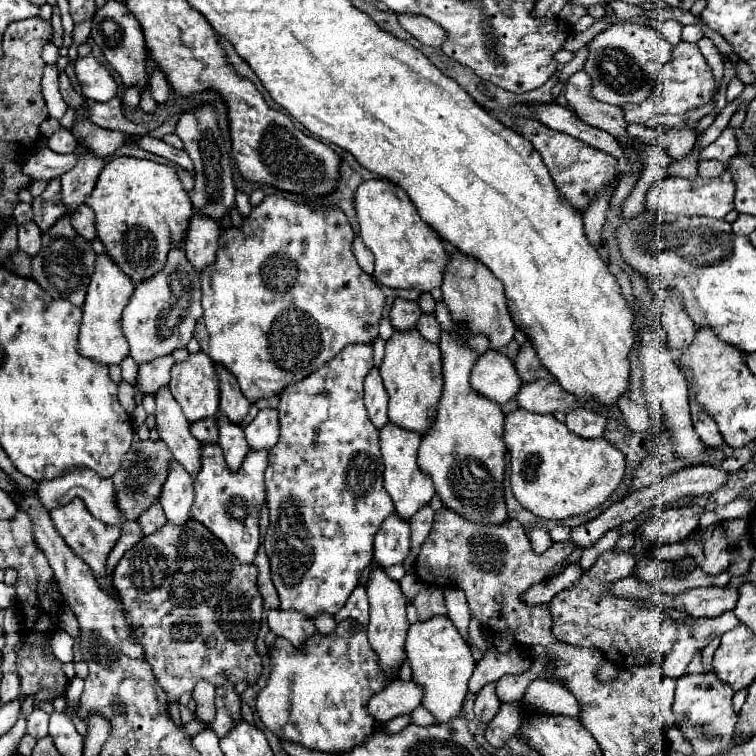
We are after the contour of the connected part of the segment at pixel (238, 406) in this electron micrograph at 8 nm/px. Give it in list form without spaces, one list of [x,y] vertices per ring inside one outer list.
[[[216,365],[216,369],[220,375],[220,413],[226,415],[232,423],[240,425],[248,415],[250,401],[242,397],[242,391],[238,389],[238,381],[234,381],[234,377],[226,373],[226,369],[222,369],[220,365]]]

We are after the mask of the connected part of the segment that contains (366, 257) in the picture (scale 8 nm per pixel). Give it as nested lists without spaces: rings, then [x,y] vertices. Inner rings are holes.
[[[358,235],[354,237],[354,255],[356,255],[360,267],[362,267],[368,275],[372,275],[372,273],[374,273],[374,255],[362,245],[362,241],[360,241]]]

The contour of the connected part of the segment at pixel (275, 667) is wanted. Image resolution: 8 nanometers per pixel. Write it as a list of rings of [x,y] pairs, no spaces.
[[[336,625],[332,635],[318,635],[318,641],[310,645],[310,653],[298,653],[290,641],[278,637],[270,651],[270,661],[272,673],[268,687],[256,699],[256,711],[276,737],[300,743],[312,751],[342,753],[362,745],[376,729],[376,721],[368,715],[366,705],[388,681],[382,677],[378,657],[374,657],[366,641],[366,629],[352,635],[346,625]]]

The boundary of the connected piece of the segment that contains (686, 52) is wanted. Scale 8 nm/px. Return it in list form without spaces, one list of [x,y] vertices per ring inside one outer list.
[[[682,41],[680,45],[676,45],[672,49],[672,61],[662,69],[660,87],[650,95],[650,99],[646,99],[638,105],[624,105],[622,109],[626,113],[628,123],[642,123],[642,125],[650,125],[654,129],[658,129],[658,127],[682,129],[682,127],[688,127],[684,123],[684,113],[710,103],[714,95],[716,95],[716,83],[712,77],[712,69],[704,61],[704,57],[696,45]]]

